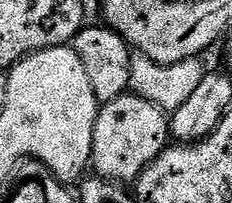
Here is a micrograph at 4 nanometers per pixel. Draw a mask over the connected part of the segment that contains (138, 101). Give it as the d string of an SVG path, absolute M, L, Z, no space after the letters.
M126 95L98 108L91 169L98 177L118 183L136 182L137 176L170 144L169 117L141 97Z

